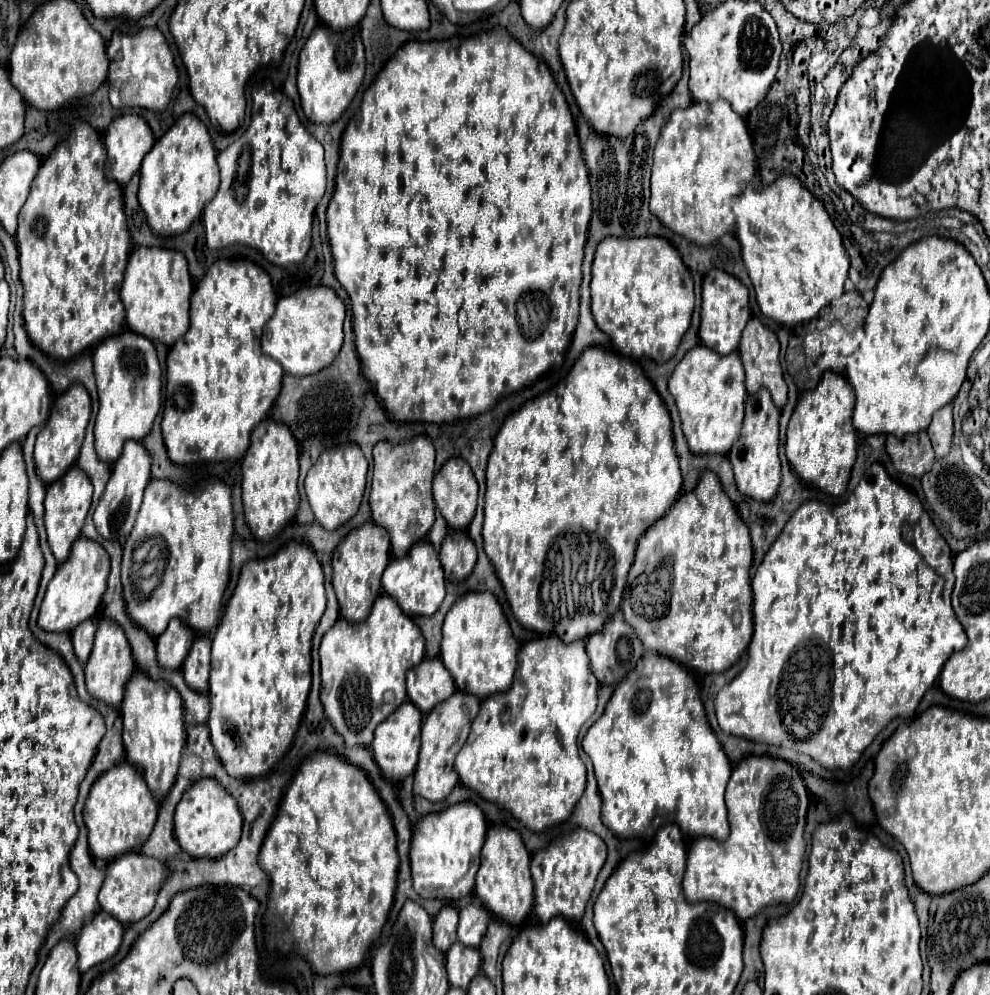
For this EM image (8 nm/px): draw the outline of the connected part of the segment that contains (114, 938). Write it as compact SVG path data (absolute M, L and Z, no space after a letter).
M98 911L90 925L82 927L78 939L76 939L76 951L78 951L78 969L84 973L96 963L102 963L118 951L122 943L124 927L118 919L114 919L106 911Z

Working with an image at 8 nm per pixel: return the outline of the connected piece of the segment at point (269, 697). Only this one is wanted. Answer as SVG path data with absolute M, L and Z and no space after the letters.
M288 543L266 561L248 561L212 639L210 661L210 739L230 777L262 777L288 751L310 693L310 645L324 613L322 565L306 543Z

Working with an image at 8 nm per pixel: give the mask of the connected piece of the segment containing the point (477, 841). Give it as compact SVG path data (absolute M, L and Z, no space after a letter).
M462 801L444 811L428 813L414 825L412 833L410 869L414 891L422 899L464 899L472 895L486 833L486 817L478 805L472 801Z

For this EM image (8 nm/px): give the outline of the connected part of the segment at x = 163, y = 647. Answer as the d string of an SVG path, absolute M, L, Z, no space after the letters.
M170 621L166 633L162 633L162 637L156 639L158 663L164 669L180 669L182 661L190 651L194 637L196 633L192 629L186 629L182 621Z

